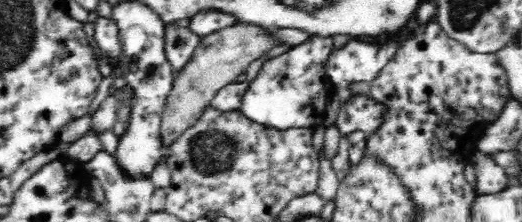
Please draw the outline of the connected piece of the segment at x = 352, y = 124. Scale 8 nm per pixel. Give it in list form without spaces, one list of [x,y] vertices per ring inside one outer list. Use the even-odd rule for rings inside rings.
[[[353,94],[339,111],[335,127],[339,135],[347,136],[355,130],[363,130],[366,134],[379,128],[383,116],[383,105],[379,105],[368,95]]]

